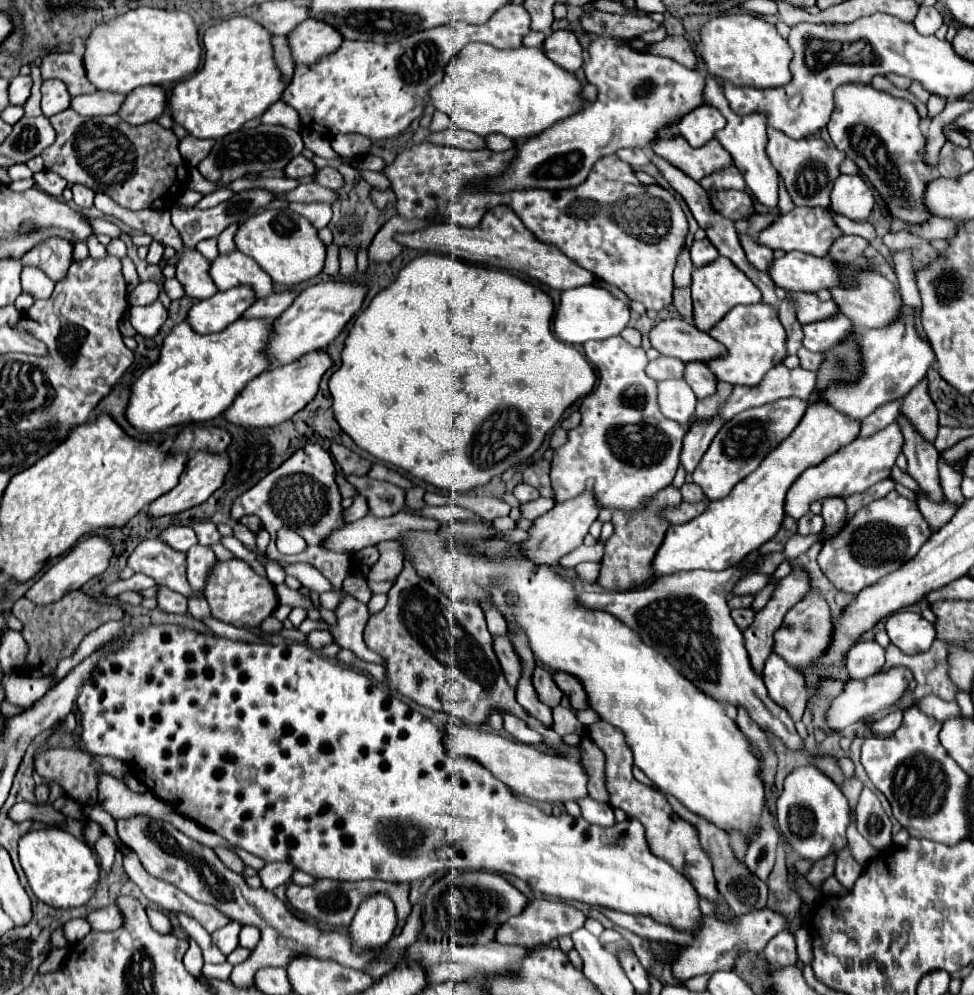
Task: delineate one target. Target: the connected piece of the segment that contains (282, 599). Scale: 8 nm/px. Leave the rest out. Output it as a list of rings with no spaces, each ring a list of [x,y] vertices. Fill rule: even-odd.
[[[285,584],[277,586],[277,596],[279,596],[279,604],[289,604],[291,608],[295,608],[295,606],[301,606],[301,608],[307,608],[307,610],[317,608],[307,596],[303,596],[299,590],[291,590]]]

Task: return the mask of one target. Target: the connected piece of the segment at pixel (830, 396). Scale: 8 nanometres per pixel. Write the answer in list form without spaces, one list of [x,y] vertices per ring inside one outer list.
[[[903,306],[899,318],[895,318],[885,328],[865,330],[859,336],[859,344],[863,350],[863,364],[865,364],[863,378],[855,382],[851,388],[831,386],[831,390],[827,390],[825,394],[825,400],[831,402],[831,406],[837,406],[839,412],[845,412],[851,418],[863,420],[885,402],[903,398],[907,390],[915,386],[915,382],[923,380],[931,364],[935,362],[935,354],[931,346],[919,336],[915,318],[917,318],[917,310],[913,306]]]

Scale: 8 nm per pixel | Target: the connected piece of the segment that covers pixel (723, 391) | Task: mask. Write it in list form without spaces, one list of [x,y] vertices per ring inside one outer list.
[[[717,382],[717,392],[713,396],[707,396],[707,398],[697,402],[697,408],[695,408],[695,414],[691,418],[691,424],[695,420],[711,420],[719,412],[719,408],[727,402],[727,398],[731,396],[731,390],[733,390],[731,384]]]

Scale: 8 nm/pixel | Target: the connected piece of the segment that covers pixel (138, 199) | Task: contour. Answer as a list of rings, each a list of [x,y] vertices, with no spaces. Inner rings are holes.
[[[71,108],[51,116],[51,124],[57,132],[57,138],[47,150],[43,150],[41,158],[45,162],[45,170],[63,176],[69,184],[83,184],[93,192],[103,192],[127,210],[169,210],[177,194],[185,188],[189,170],[177,150],[179,140],[173,130],[165,130],[155,122],[131,126],[123,122],[117,114],[85,118]]]

